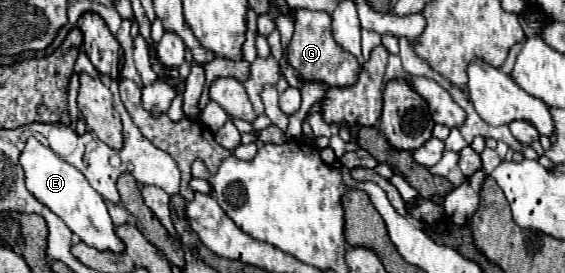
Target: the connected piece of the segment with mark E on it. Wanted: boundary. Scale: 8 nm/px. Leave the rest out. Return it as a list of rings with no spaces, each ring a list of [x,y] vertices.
[[[34,136],[28,138],[28,142],[20,154],[20,164],[26,172],[26,188],[44,206],[48,206],[54,214],[58,214],[66,222],[66,226],[76,236],[80,236],[82,242],[86,242],[88,246],[94,246],[98,250],[124,252],[124,242],[114,234],[114,224],[108,214],[104,198],[90,186],[90,182],[78,168],[64,162],[48,146],[42,146]]]

